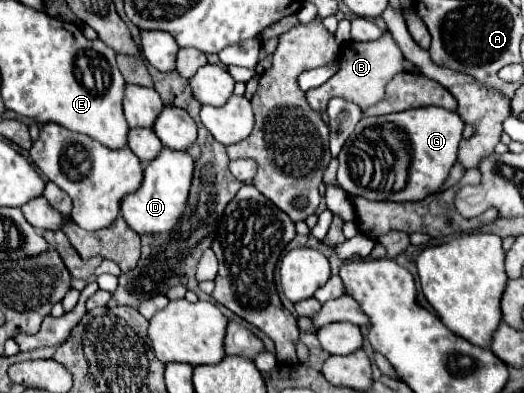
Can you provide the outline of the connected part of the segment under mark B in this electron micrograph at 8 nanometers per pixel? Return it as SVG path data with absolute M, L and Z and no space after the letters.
M385 33L381 39L377 41L369 41L369 43L357 43L357 41L349 41L341 47L339 51L339 59L341 59L341 71L335 73L327 83L323 83L321 87L309 89L307 91L307 99L309 105L323 113L329 99L333 97L343 97L343 99L351 99L355 101L363 111L375 103L379 103L385 95L385 85L399 73L403 71L403 55L401 49L397 47L397 43L393 41L393 37L389 33Z

